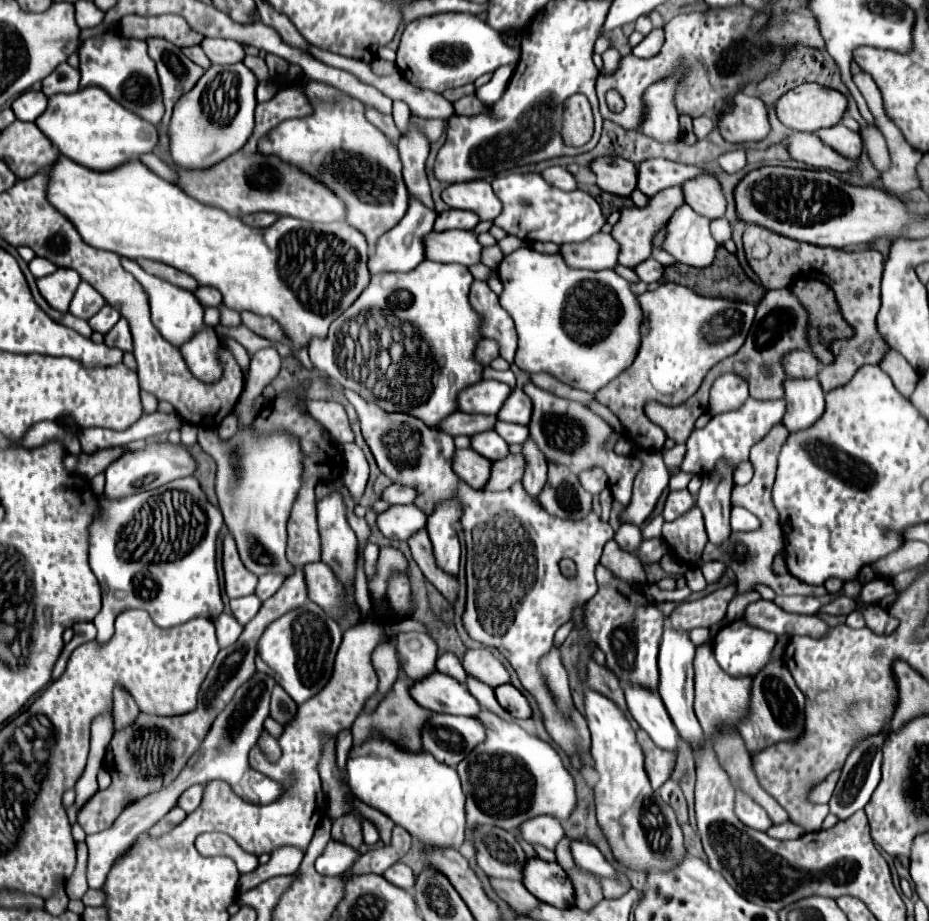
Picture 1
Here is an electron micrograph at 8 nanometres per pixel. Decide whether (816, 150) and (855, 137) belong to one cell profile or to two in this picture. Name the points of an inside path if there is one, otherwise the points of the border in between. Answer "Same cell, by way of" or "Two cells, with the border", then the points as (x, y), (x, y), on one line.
Two cells, with the border (816, 132), (816, 135), (828, 147), (837, 151), (842, 157), (858, 161)

